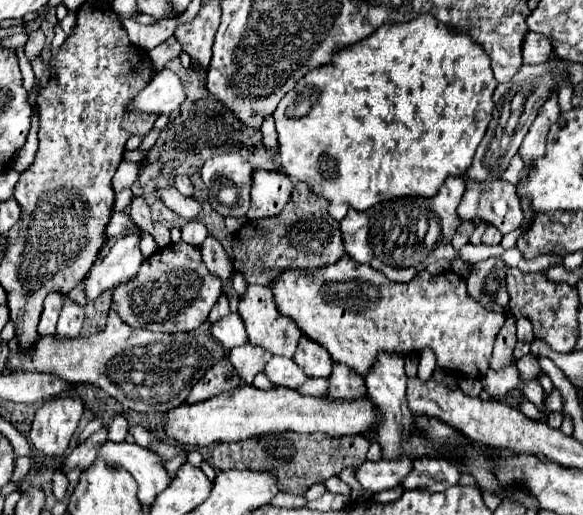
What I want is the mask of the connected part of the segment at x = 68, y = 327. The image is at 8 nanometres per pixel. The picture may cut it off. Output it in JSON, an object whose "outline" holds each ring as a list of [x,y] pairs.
{"outline":[[[63,296],[63,310],[59,316],[59,324],[57,324],[57,338],[65,340],[65,338],[75,338],[81,332],[83,320],[85,320],[85,312],[83,308],[79,308],[75,302],[71,302],[67,296]]]}

